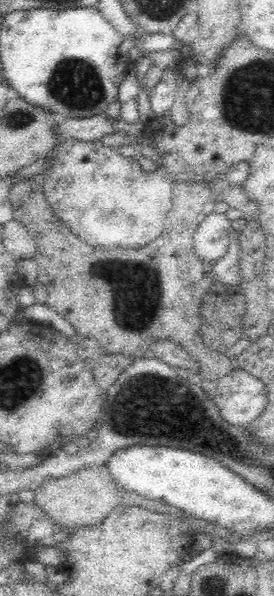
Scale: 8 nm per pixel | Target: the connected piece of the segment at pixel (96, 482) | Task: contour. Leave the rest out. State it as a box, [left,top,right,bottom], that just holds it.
[33,465,126,532]

